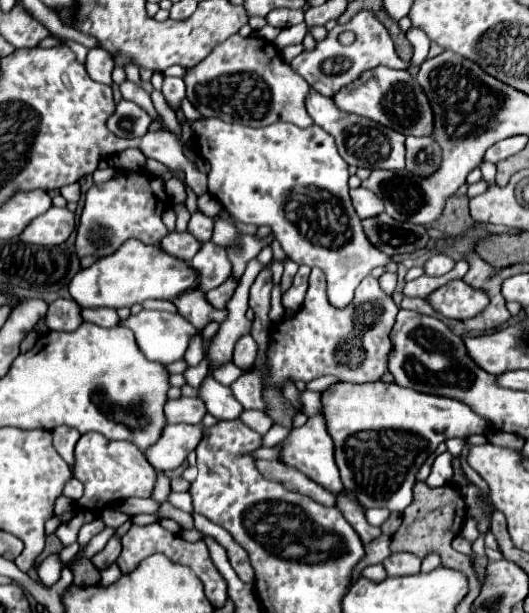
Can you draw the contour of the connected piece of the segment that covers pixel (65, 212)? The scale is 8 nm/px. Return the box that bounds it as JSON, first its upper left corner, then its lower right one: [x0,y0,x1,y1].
[19,207,75,247]

